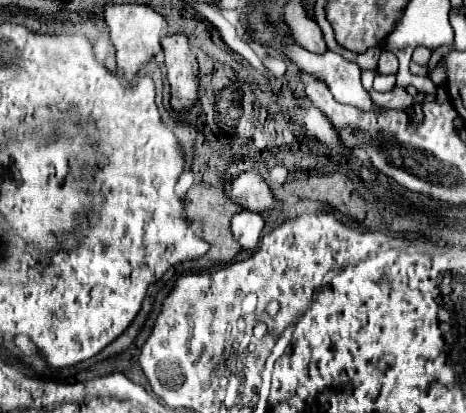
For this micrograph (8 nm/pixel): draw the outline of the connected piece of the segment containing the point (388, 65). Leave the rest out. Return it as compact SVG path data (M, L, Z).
M383 51L381 59L379 59L379 73L383 75L397 75L397 57L393 53Z

